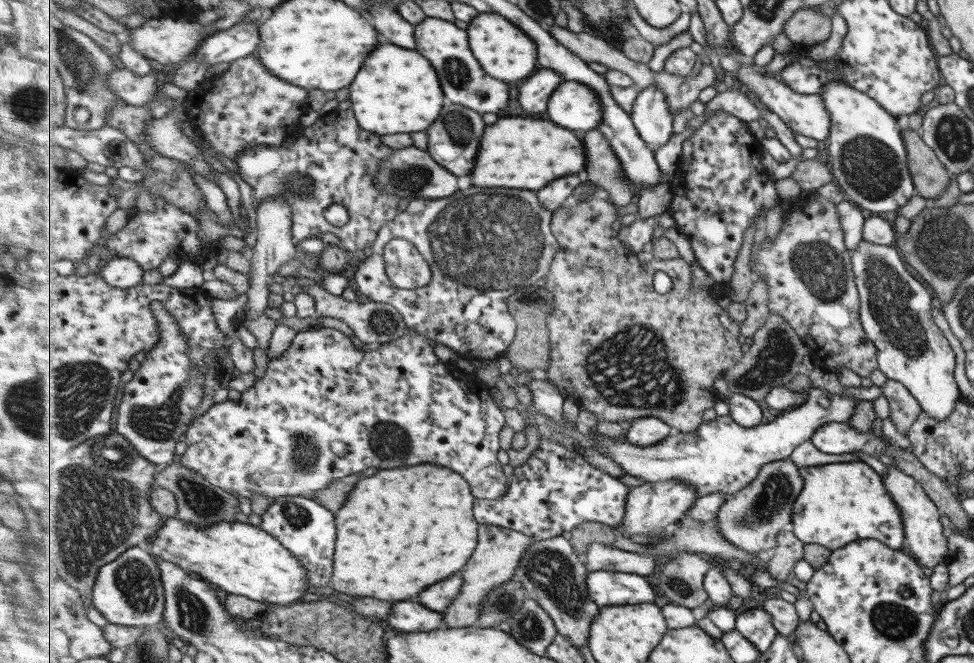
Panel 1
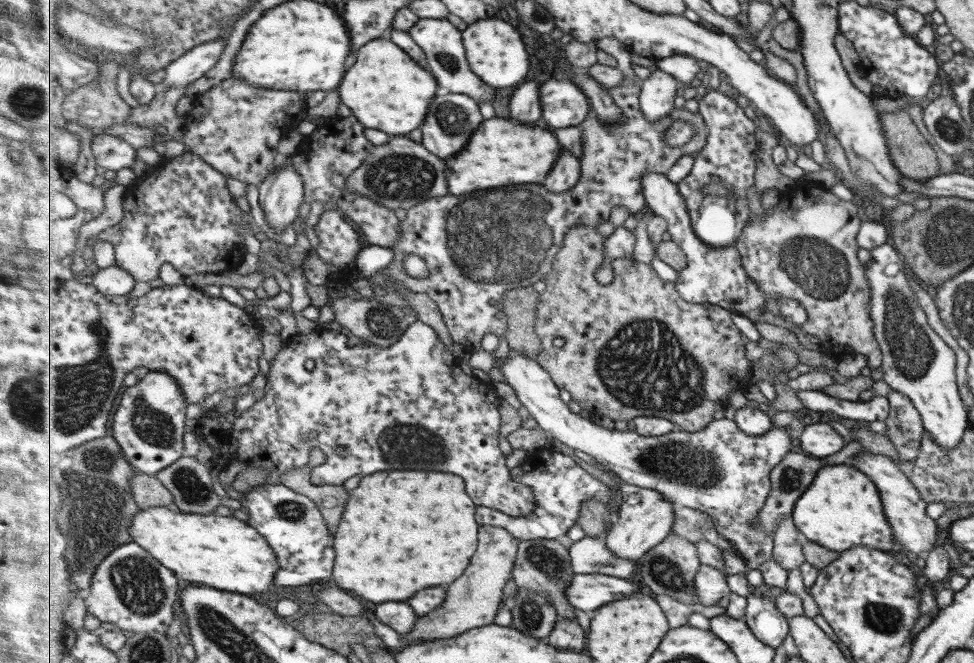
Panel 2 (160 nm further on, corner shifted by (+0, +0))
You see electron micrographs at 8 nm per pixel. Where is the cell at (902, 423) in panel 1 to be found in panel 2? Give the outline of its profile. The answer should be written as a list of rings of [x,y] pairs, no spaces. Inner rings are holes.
[[[895,390],[887,394],[888,415],[884,418],[885,430],[883,434],[895,447],[898,466],[907,469],[917,456],[917,449],[922,437],[920,416],[911,401]]]

